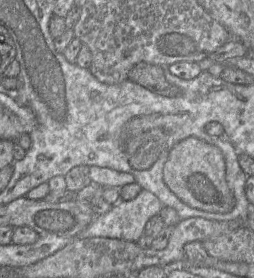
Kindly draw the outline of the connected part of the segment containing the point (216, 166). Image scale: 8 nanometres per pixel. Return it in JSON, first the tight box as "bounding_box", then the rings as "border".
{"bounding_box":[163,137,235,213],"border":[[[188,137],[175,144],[168,154],[163,168],[163,180],[167,187],[192,208],[227,213],[235,199],[226,181],[226,165],[221,150],[204,140]]]}

